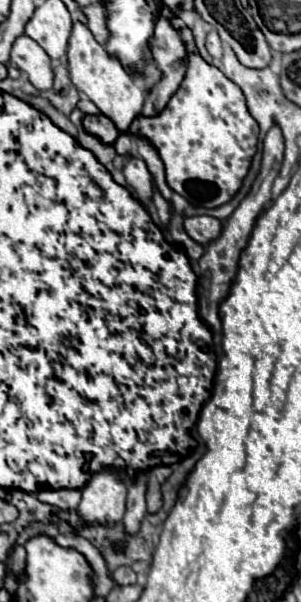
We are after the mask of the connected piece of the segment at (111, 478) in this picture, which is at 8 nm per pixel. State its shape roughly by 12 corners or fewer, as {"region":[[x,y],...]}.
{"region":[[102,470],[82,488],[78,516],[114,526],[126,510],[126,482]]}

